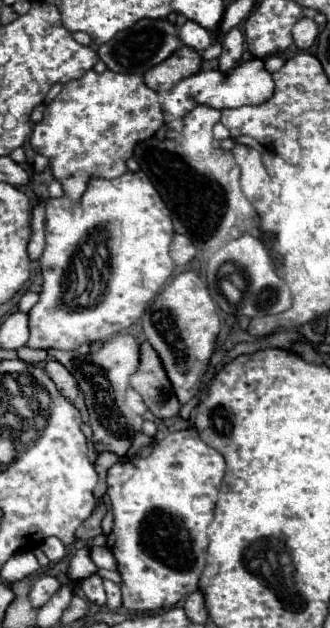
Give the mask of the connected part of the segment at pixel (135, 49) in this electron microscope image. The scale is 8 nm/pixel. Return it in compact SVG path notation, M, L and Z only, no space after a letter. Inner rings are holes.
M144 18L144 20L136 22L130 30L116 34L110 42L102 44L98 48L98 56L114 72L144 76L146 70L154 68L156 64L160 64L168 56L172 56L176 48L178 48L178 36L176 36L174 24L170 24L168 20L148 20L148 18Z

